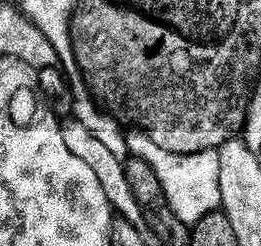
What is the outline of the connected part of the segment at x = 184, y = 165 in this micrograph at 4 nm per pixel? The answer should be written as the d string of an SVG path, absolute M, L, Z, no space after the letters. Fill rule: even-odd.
M132 129L127 132L128 154L133 159L146 161L158 173L158 181L162 181L162 189L166 193L166 201L170 201L170 209L189 229L196 226L202 217L221 210L222 189L218 165L220 157L216 151L203 151L193 155L171 155L166 153L148 135Z

